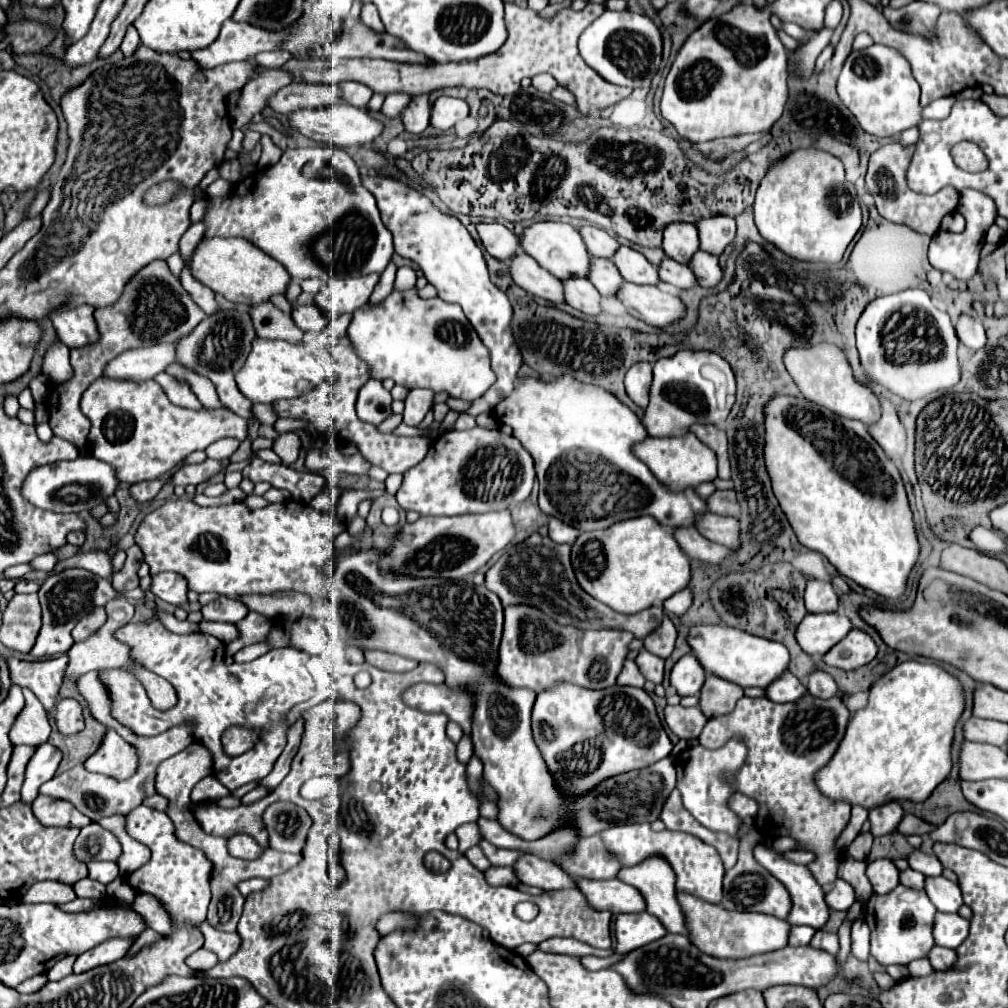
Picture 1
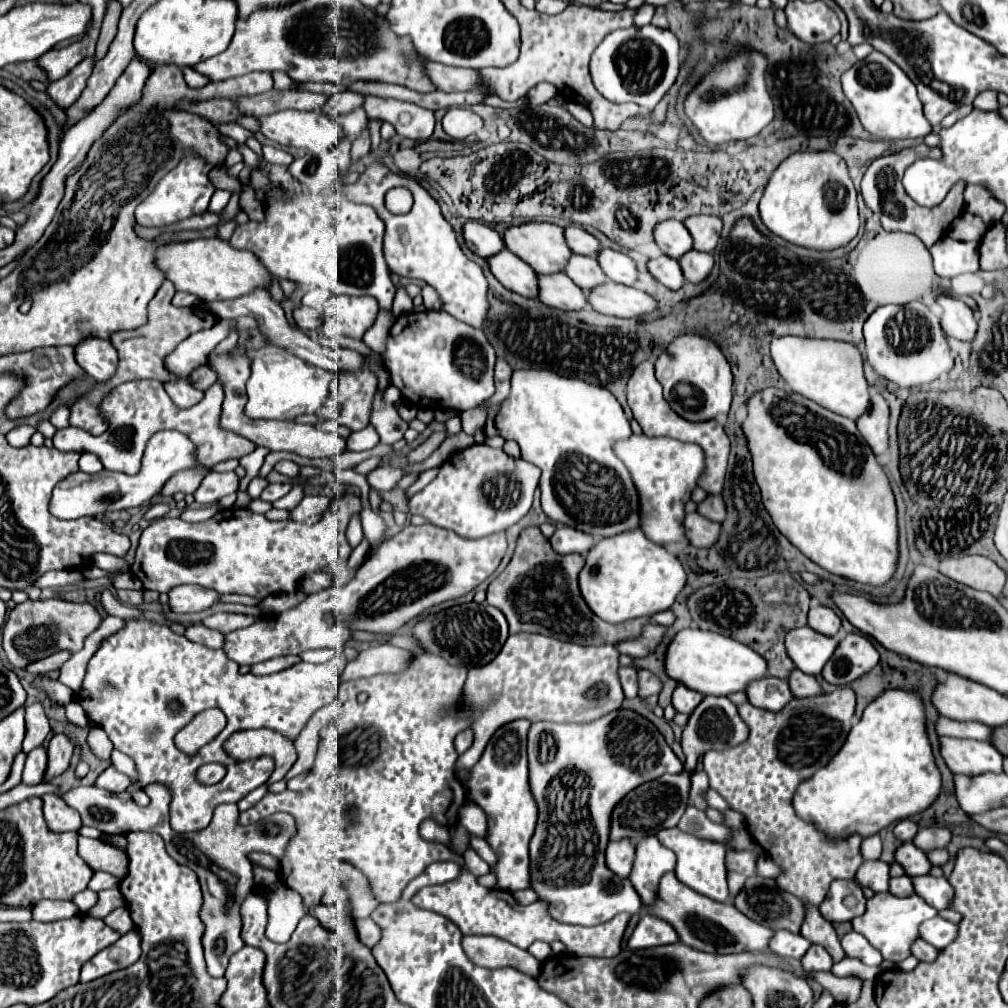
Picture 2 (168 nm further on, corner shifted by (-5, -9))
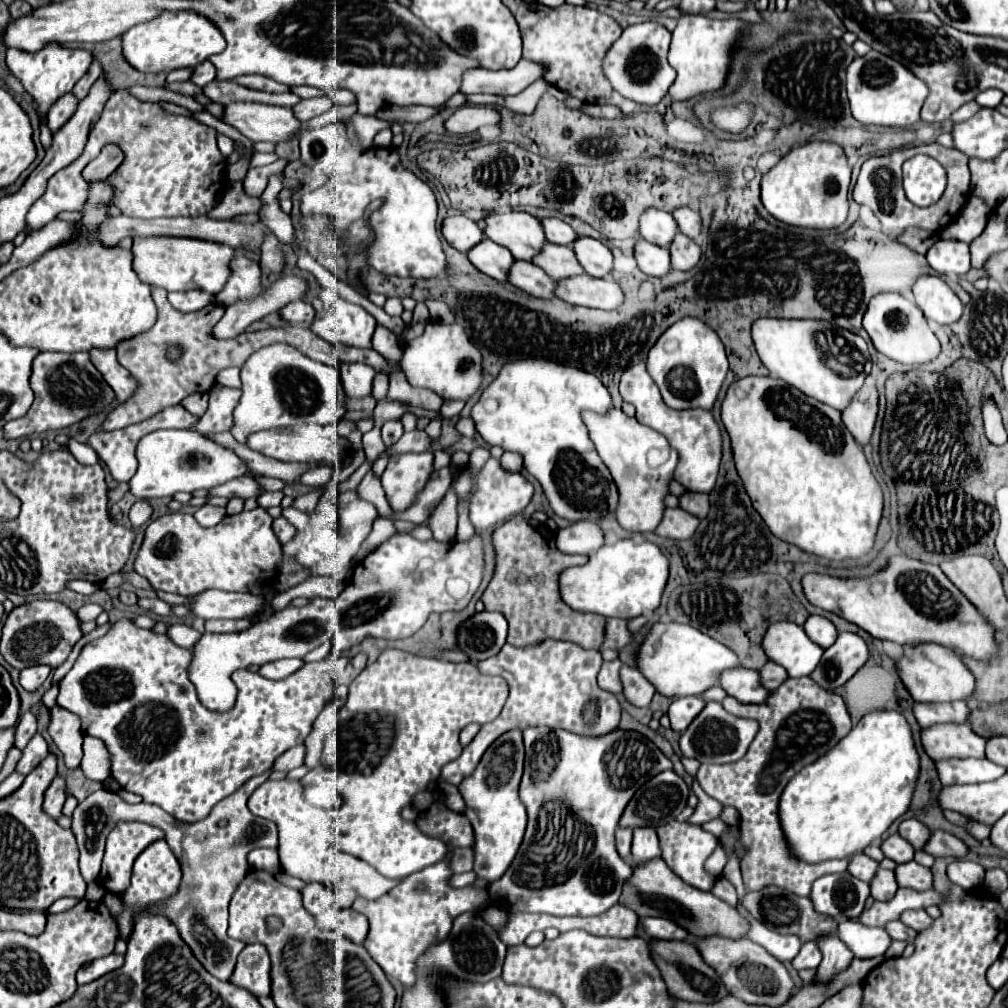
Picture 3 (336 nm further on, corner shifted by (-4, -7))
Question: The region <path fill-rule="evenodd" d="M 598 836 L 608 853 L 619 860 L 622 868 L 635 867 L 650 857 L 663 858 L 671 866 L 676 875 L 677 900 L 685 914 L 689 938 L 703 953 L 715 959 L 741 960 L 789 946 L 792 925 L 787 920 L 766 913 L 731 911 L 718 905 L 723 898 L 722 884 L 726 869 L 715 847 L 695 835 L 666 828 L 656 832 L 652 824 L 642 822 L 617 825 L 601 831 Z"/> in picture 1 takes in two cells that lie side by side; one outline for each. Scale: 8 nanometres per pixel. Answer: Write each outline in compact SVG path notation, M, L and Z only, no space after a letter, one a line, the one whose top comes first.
M642 822L617 825L601 831L598 836L601 837L608 853L619 860L622 868L635 867L650 857L660 857L675 872L677 894L689 894L714 905L720 903L723 898L722 884L726 872L723 861L715 847L701 841L695 835L670 831L666 828L656 832L652 828L652 824Z
M677 894L677 900L685 914L690 940L700 951L710 957L741 960L754 955L783 950L783 947L789 946L792 925L787 920L778 919L766 913L723 909L721 905L706 903L689 894Z

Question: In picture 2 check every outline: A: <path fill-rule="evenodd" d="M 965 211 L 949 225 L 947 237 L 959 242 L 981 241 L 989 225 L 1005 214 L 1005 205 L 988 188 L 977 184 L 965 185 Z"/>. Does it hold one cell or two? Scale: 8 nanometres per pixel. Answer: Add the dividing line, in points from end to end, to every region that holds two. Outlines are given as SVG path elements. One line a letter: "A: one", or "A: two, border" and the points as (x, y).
A: two, border (965, 211), (976, 213), (988, 225)

